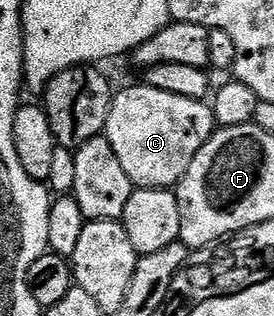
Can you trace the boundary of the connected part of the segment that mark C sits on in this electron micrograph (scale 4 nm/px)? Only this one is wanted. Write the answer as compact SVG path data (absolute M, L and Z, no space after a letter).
M140 85L127 87L112 98L105 137L136 188L171 189L182 181L193 157L216 130L215 112L206 102Z

